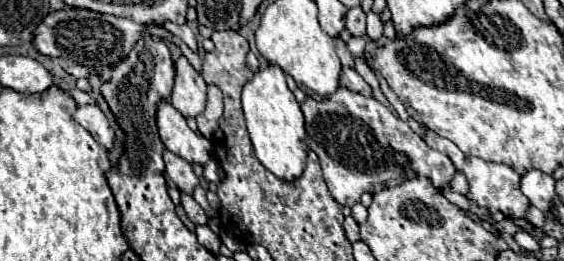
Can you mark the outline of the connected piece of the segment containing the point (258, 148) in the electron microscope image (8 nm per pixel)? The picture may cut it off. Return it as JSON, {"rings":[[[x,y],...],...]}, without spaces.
{"rings":[[[278,66],[258,70],[242,90],[242,108],[256,157],[282,182],[296,180],[306,162],[306,130],[300,104],[286,86],[286,74]]]}

